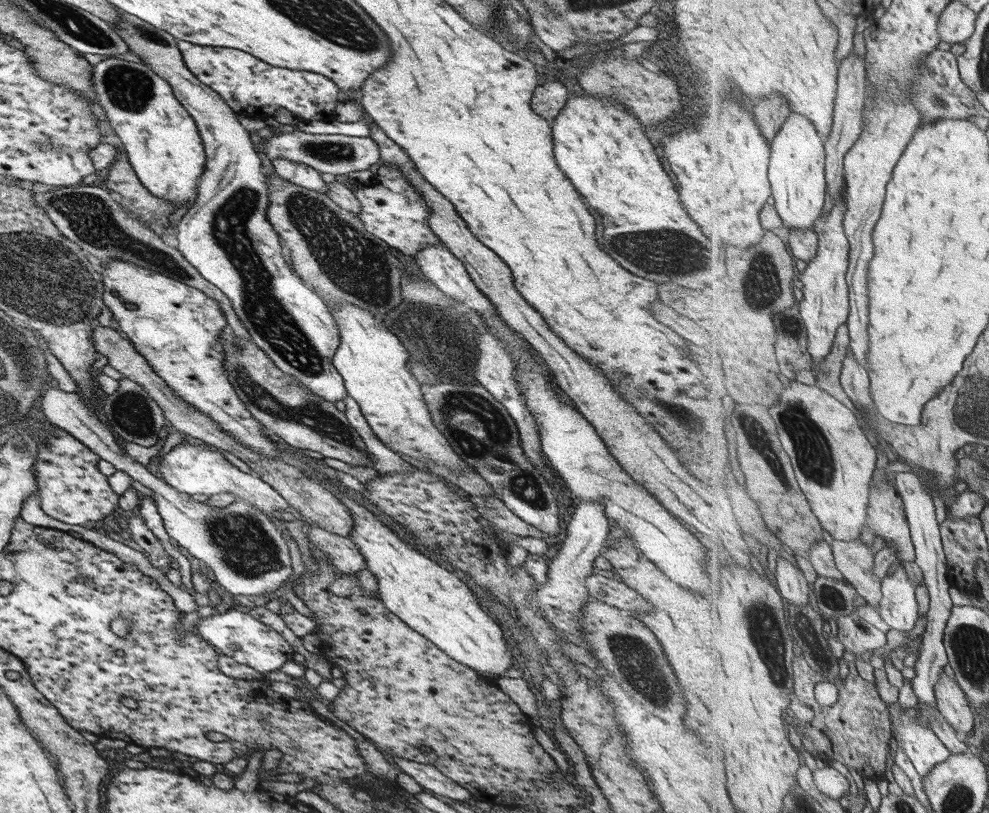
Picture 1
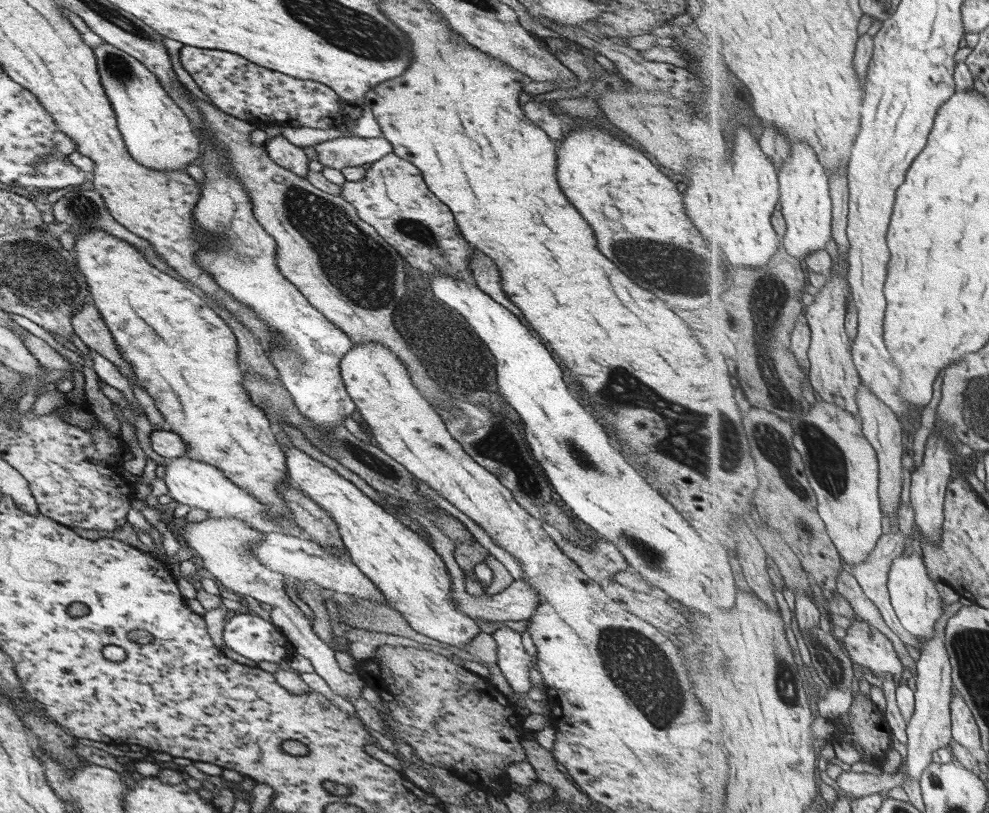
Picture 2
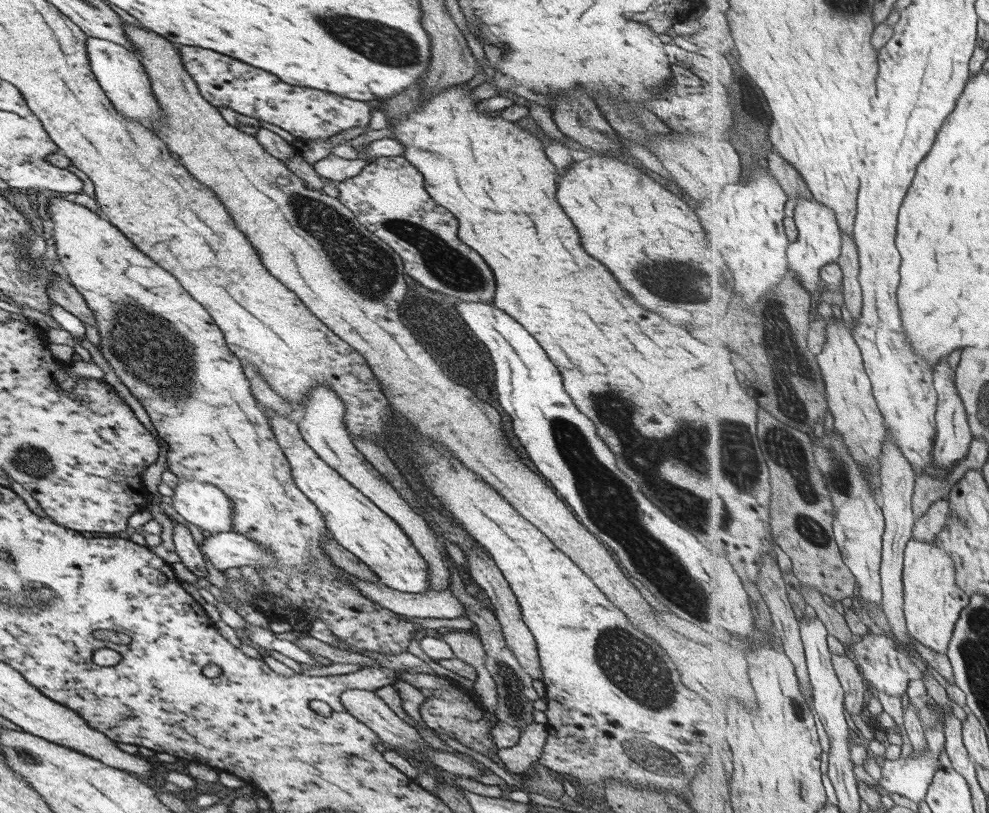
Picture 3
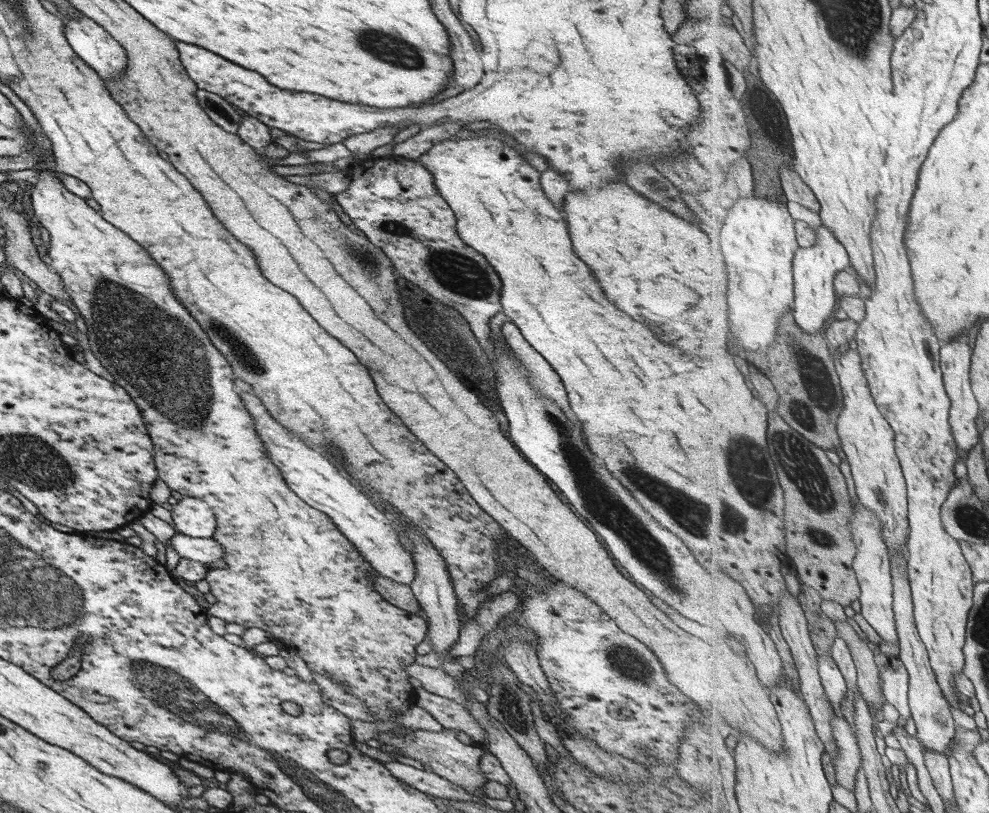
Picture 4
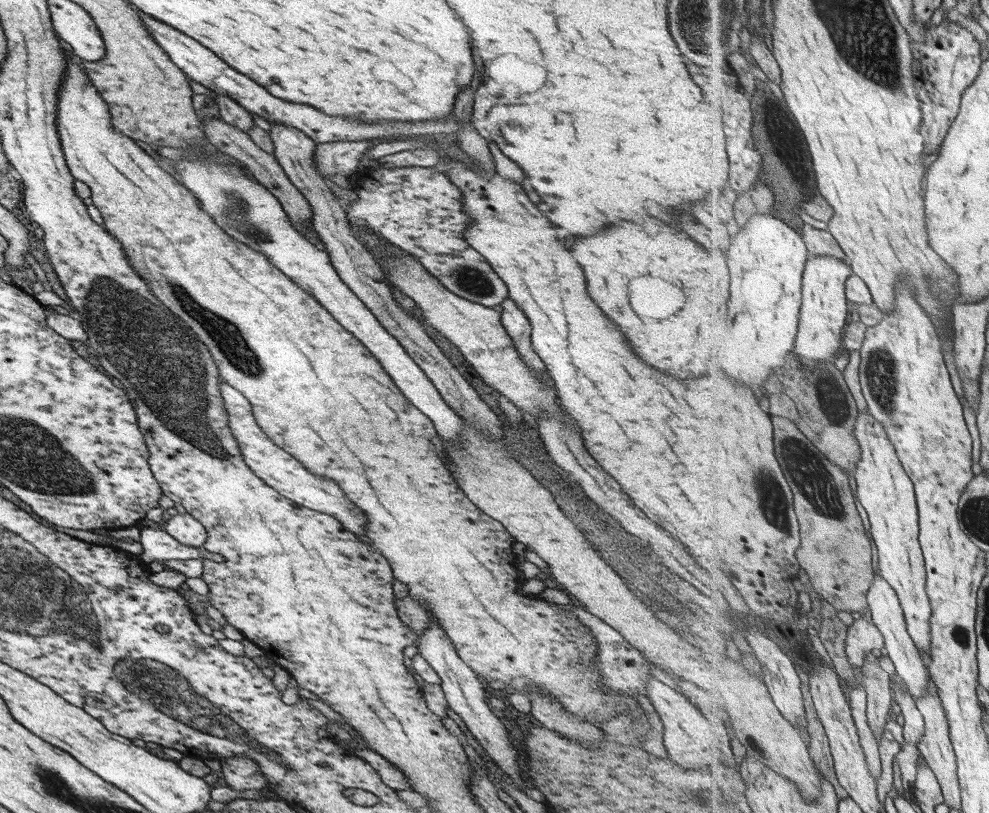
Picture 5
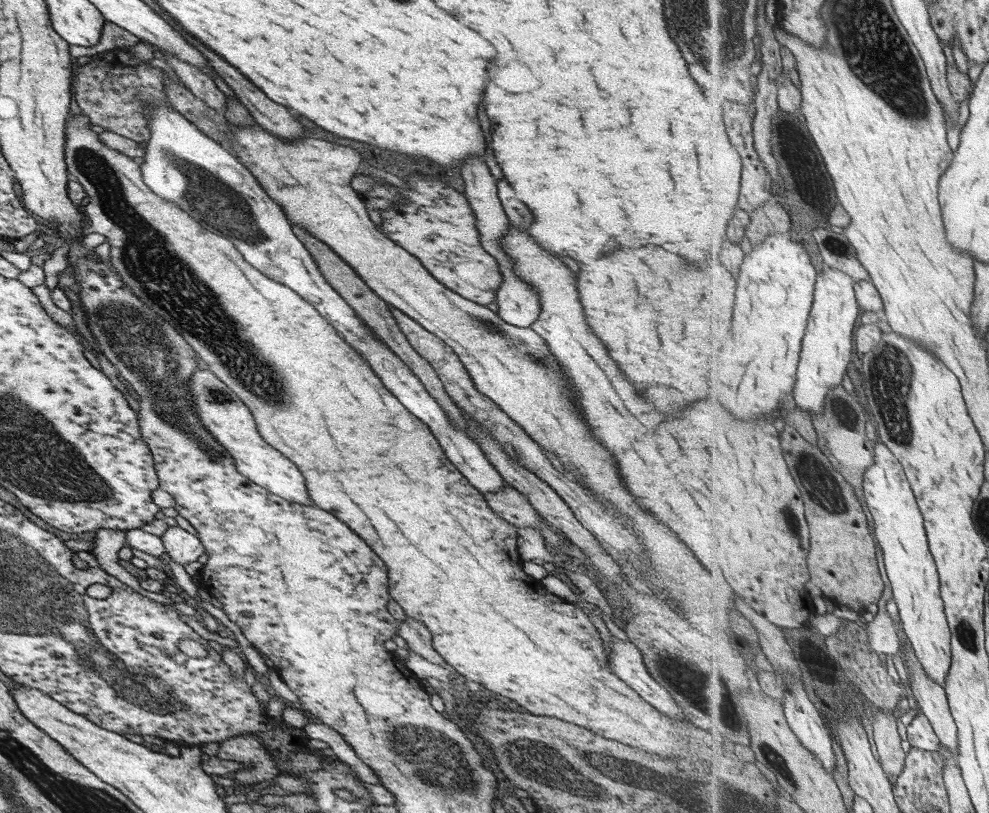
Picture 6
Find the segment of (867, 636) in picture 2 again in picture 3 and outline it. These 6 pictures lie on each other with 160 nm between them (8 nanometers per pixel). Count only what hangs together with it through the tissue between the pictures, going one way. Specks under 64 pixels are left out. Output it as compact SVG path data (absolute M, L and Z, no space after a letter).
M870 632L862 636L861 641L854 644L853 658L869 685L872 685L880 692L903 698L905 692L907 692L909 682L923 678L923 673L909 660L909 654L906 650L897 652L896 642L887 636Z

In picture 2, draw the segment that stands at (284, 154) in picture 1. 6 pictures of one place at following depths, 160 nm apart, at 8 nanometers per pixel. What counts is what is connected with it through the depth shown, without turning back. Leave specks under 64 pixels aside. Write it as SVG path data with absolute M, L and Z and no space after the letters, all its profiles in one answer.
M341 136L326 140L313 146L317 157L314 160L329 168L345 168L346 166L361 166L365 162L375 162L378 158L392 152L390 142L382 136L377 138L361 138Z

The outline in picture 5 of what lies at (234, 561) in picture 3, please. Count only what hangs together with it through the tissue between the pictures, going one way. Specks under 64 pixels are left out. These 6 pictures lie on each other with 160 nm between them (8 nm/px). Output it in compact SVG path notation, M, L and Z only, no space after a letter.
M143 527L139 532L139 544L142 546L143 556L149 560L191 560L199 559L199 548L185 546L169 537L161 529Z

